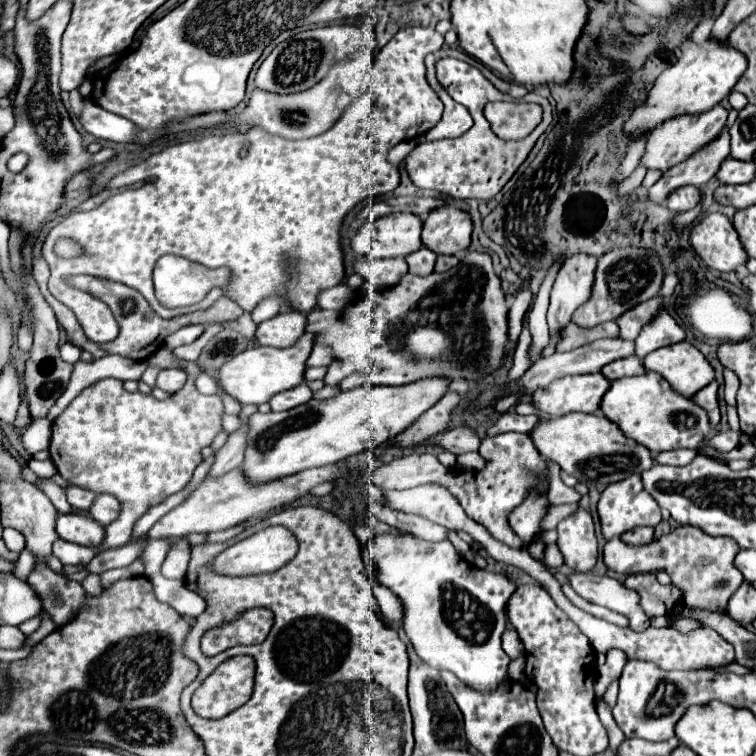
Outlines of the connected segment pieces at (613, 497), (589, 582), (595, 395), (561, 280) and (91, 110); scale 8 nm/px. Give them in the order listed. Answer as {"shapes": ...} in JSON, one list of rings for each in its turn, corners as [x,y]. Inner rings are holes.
{"shapes":[[[[630,476],[626,480],[614,482],[610,486],[606,486],[606,490],[602,492],[600,500],[598,500],[598,516],[600,516],[600,526],[602,526],[602,536],[604,540],[612,540],[636,526],[658,526],[662,516],[660,516],[660,506],[656,504],[656,500],[646,494],[640,476]]],[[[572,572],[568,574],[570,586],[588,602],[616,610],[630,620],[632,630],[646,630],[650,620],[638,604],[638,594],[628,590],[624,584],[610,576],[598,576],[594,572]]],[[[602,372],[596,374],[580,374],[580,376],[564,376],[534,392],[534,408],[540,412],[548,412],[552,418],[570,412],[586,412],[594,414],[600,410],[602,396],[610,388],[610,380],[604,378]]],[[[578,254],[572,256],[558,272],[550,292],[550,306],[546,316],[552,336],[560,336],[566,324],[572,322],[574,310],[588,302],[588,296],[592,296],[596,264],[598,260],[594,256]]],[[[90,102],[84,106],[80,122],[84,130],[94,134],[96,138],[124,142],[124,144],[138,142],[138,128],[130,120],[118,114],[112,114],[100,106],[92,106]]]]}

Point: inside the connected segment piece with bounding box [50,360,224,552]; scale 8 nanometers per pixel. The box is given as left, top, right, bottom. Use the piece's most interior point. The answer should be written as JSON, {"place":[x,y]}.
{"place":[128,444]}

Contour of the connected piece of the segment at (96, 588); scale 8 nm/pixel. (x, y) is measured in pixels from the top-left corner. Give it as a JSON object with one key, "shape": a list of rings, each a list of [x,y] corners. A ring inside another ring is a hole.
{"shape":[[[88,574],[84,580],[82,580],[82,588],[88,596],[100,596],[102,592],[102,586],[100,586],[100,576],[96,574]]]}

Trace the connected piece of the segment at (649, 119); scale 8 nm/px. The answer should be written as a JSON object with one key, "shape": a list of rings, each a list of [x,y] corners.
{"shape":[[[708,38],[702,44],[696,44],[692,40],[686,40],[682,44],[682,54],[674,66],[670,66],[664,74],[658,76],[654,88],[650,90],[646,102],[636,108],[636,112],[630,116],[626,122],[624,130],[626,132],[636,132],[636,130],[654,130],[658,124],[662,124],[666,118],[678,116],[678,114],[696,114],[696,112],[706,112],[708,108],[716,106],[722,98],[726,98],[738,78],[744,74],[748,68],[746,56],[732,48],[726,40],[714,40]]]}

